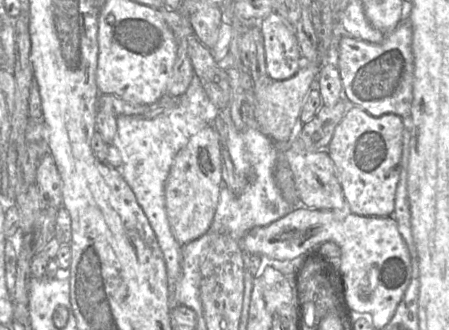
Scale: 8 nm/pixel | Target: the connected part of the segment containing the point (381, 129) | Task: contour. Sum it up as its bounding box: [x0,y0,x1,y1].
[329,106,403,217]

